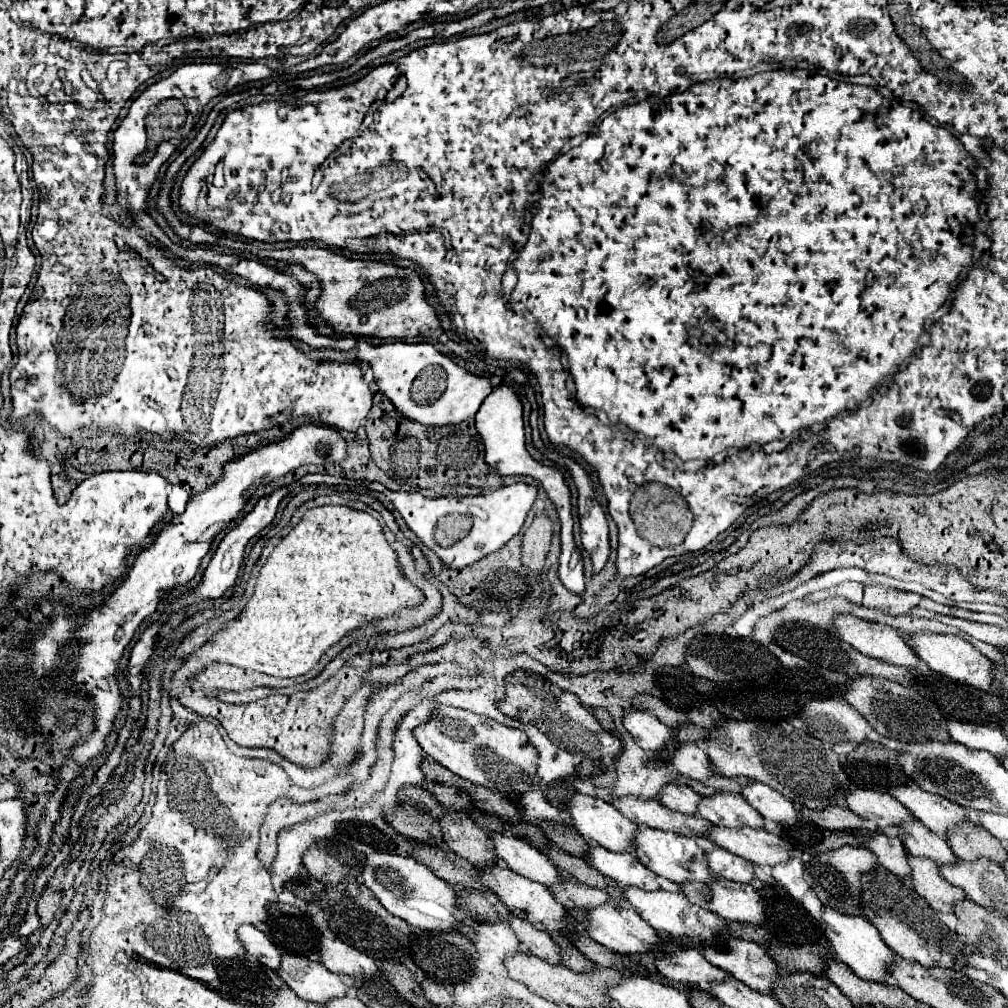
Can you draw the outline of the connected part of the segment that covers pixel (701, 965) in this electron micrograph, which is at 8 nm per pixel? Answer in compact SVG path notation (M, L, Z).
M681 949L669 955L661 955L655 959L655 965L663 977L675 983L711 983L711 981L725 981L731 977L725 969L719 969L705 961L705 957L697 949Z

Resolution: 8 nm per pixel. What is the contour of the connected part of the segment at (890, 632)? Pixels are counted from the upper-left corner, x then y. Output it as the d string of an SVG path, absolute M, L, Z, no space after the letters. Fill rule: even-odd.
M839 615L835 619L835 627L845 643L853 645L859 653L867 657L877 657L879 661L903 667L917 667L919 663L919 657L911 653L911 647L907 645L907 641L903 641L899 631L887 625Z

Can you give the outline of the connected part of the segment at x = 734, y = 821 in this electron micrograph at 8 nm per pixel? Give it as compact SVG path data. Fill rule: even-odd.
M719 791L711 797L703 797L699 803L699 815L713 825L727 825L729 829L765 829L763 817L759 817L759 813L755 813L741 795L733 793Z

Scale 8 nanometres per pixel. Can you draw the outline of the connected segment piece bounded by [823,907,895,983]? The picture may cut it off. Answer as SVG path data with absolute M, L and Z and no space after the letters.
M825 907L823 911L823 921L825 921L825 935L831 943L831 951L835 951L835 957L845 963L857 977L865 981L875 981L875 983L887 983L889 975L889 965L895 961L895 953L889 949L889 945L879 937L879 931L875 925L871 925L863 917L853 917L839 913L831 907Z

